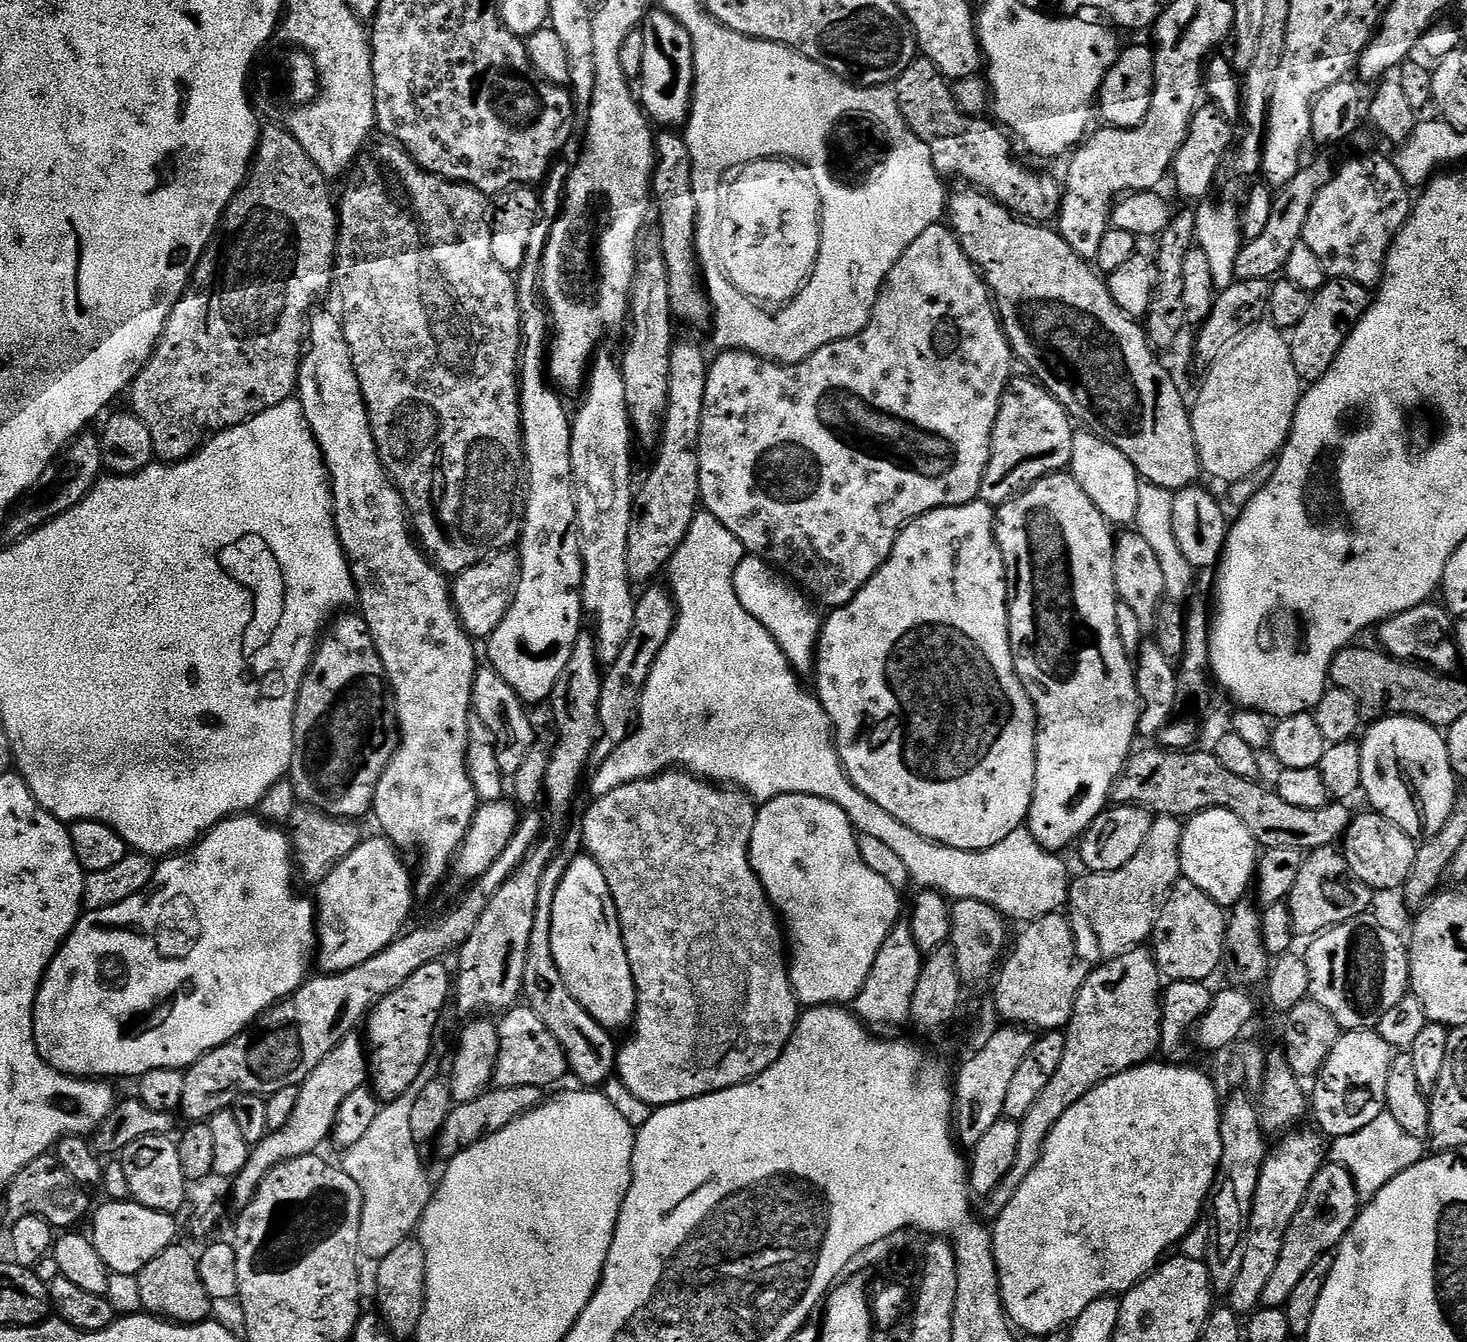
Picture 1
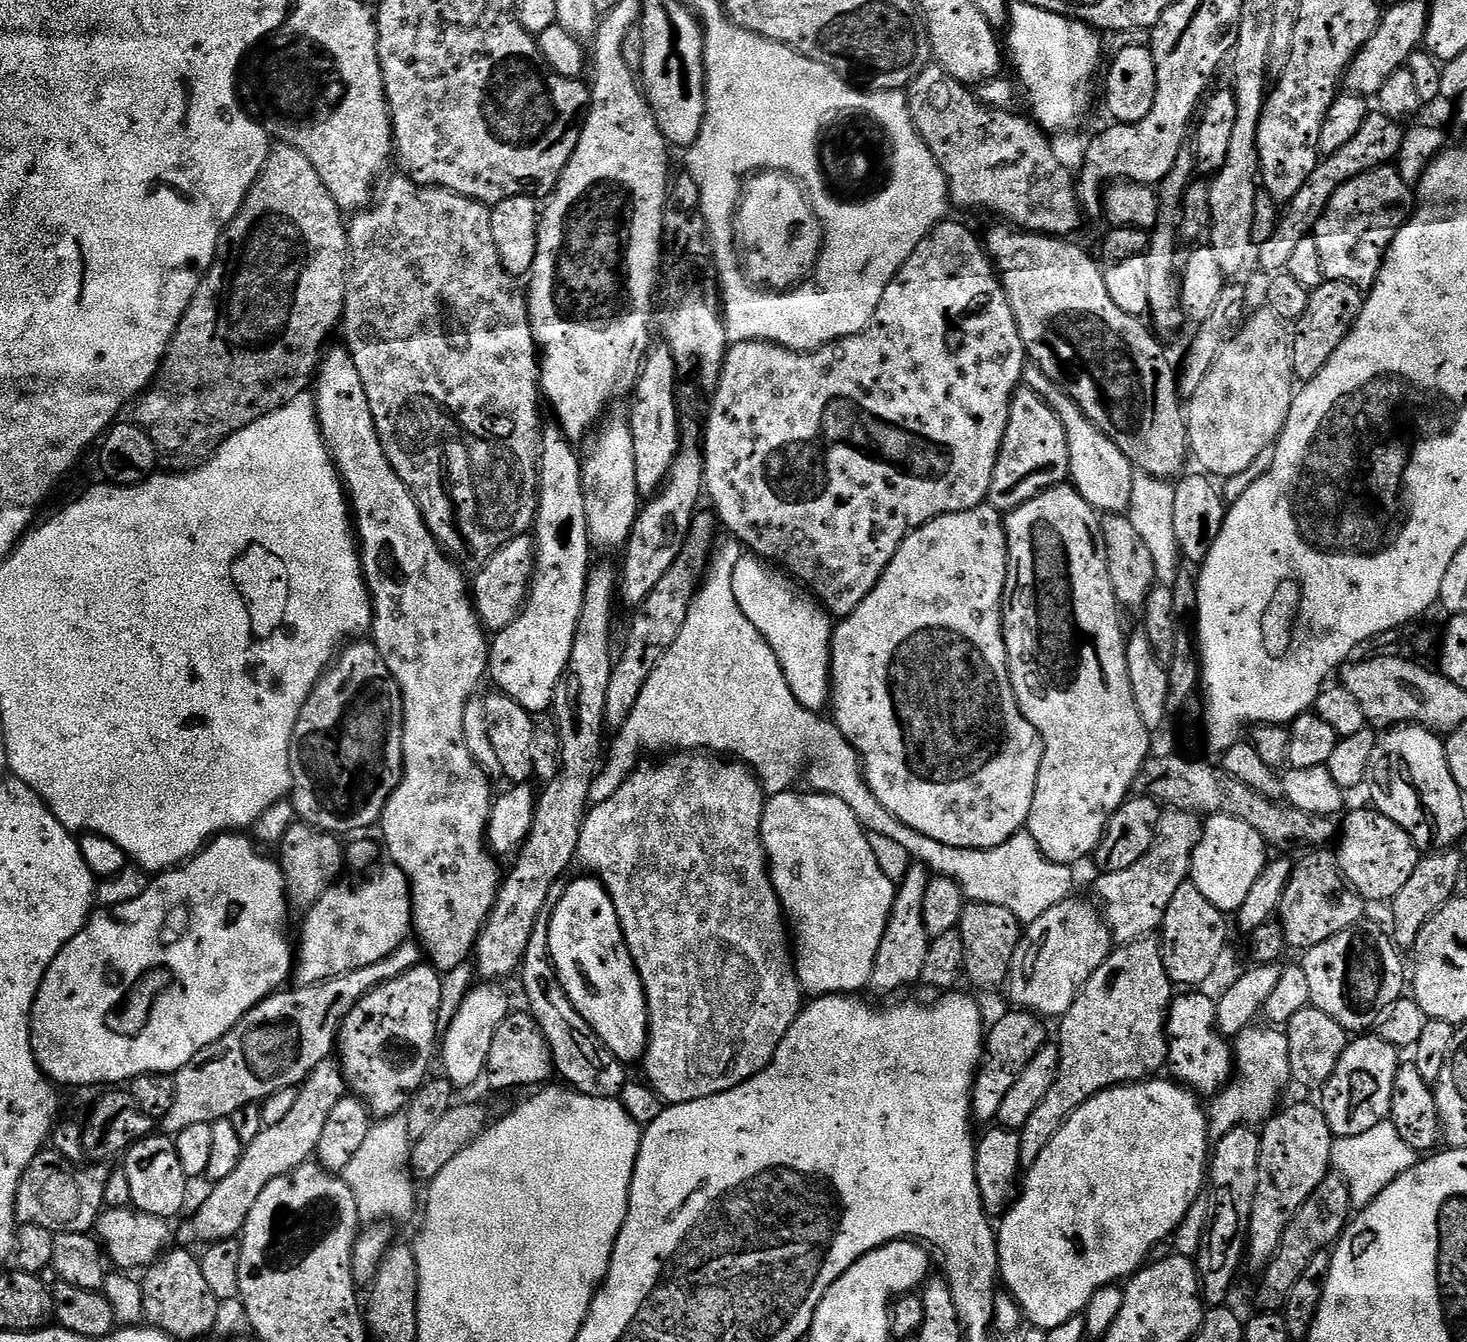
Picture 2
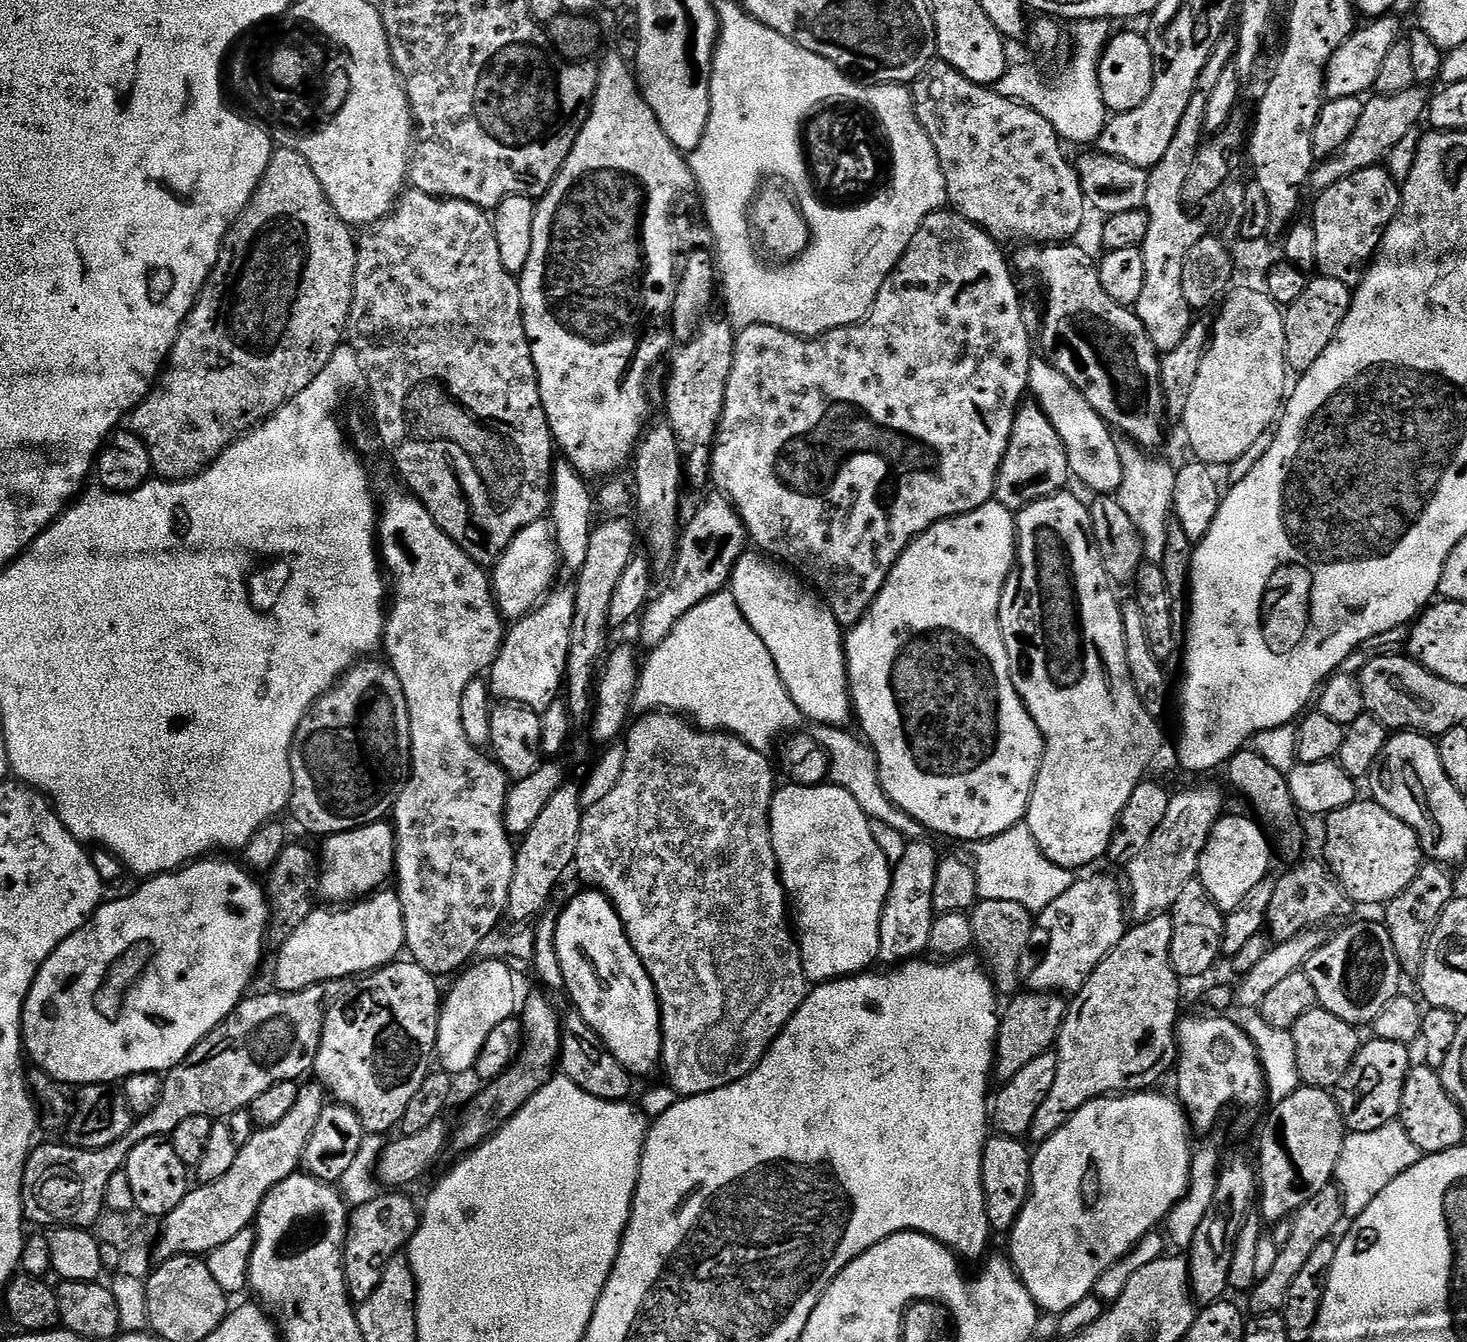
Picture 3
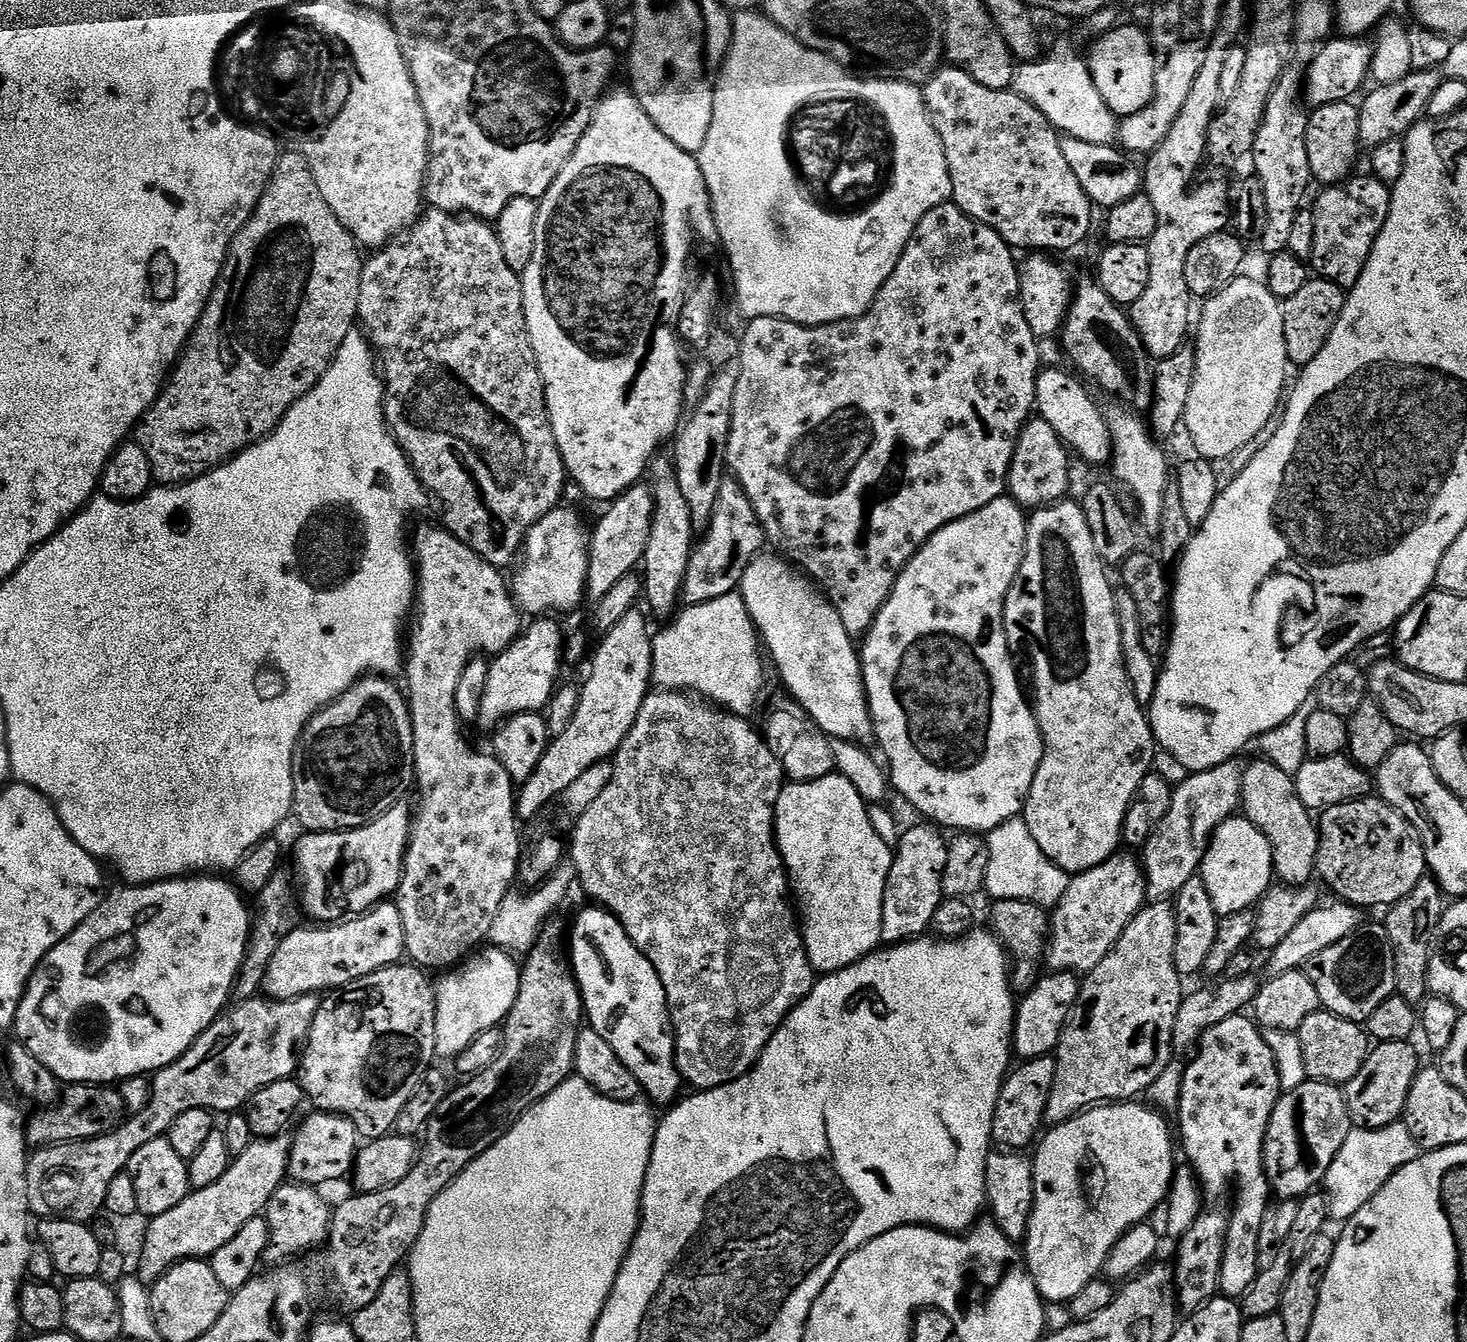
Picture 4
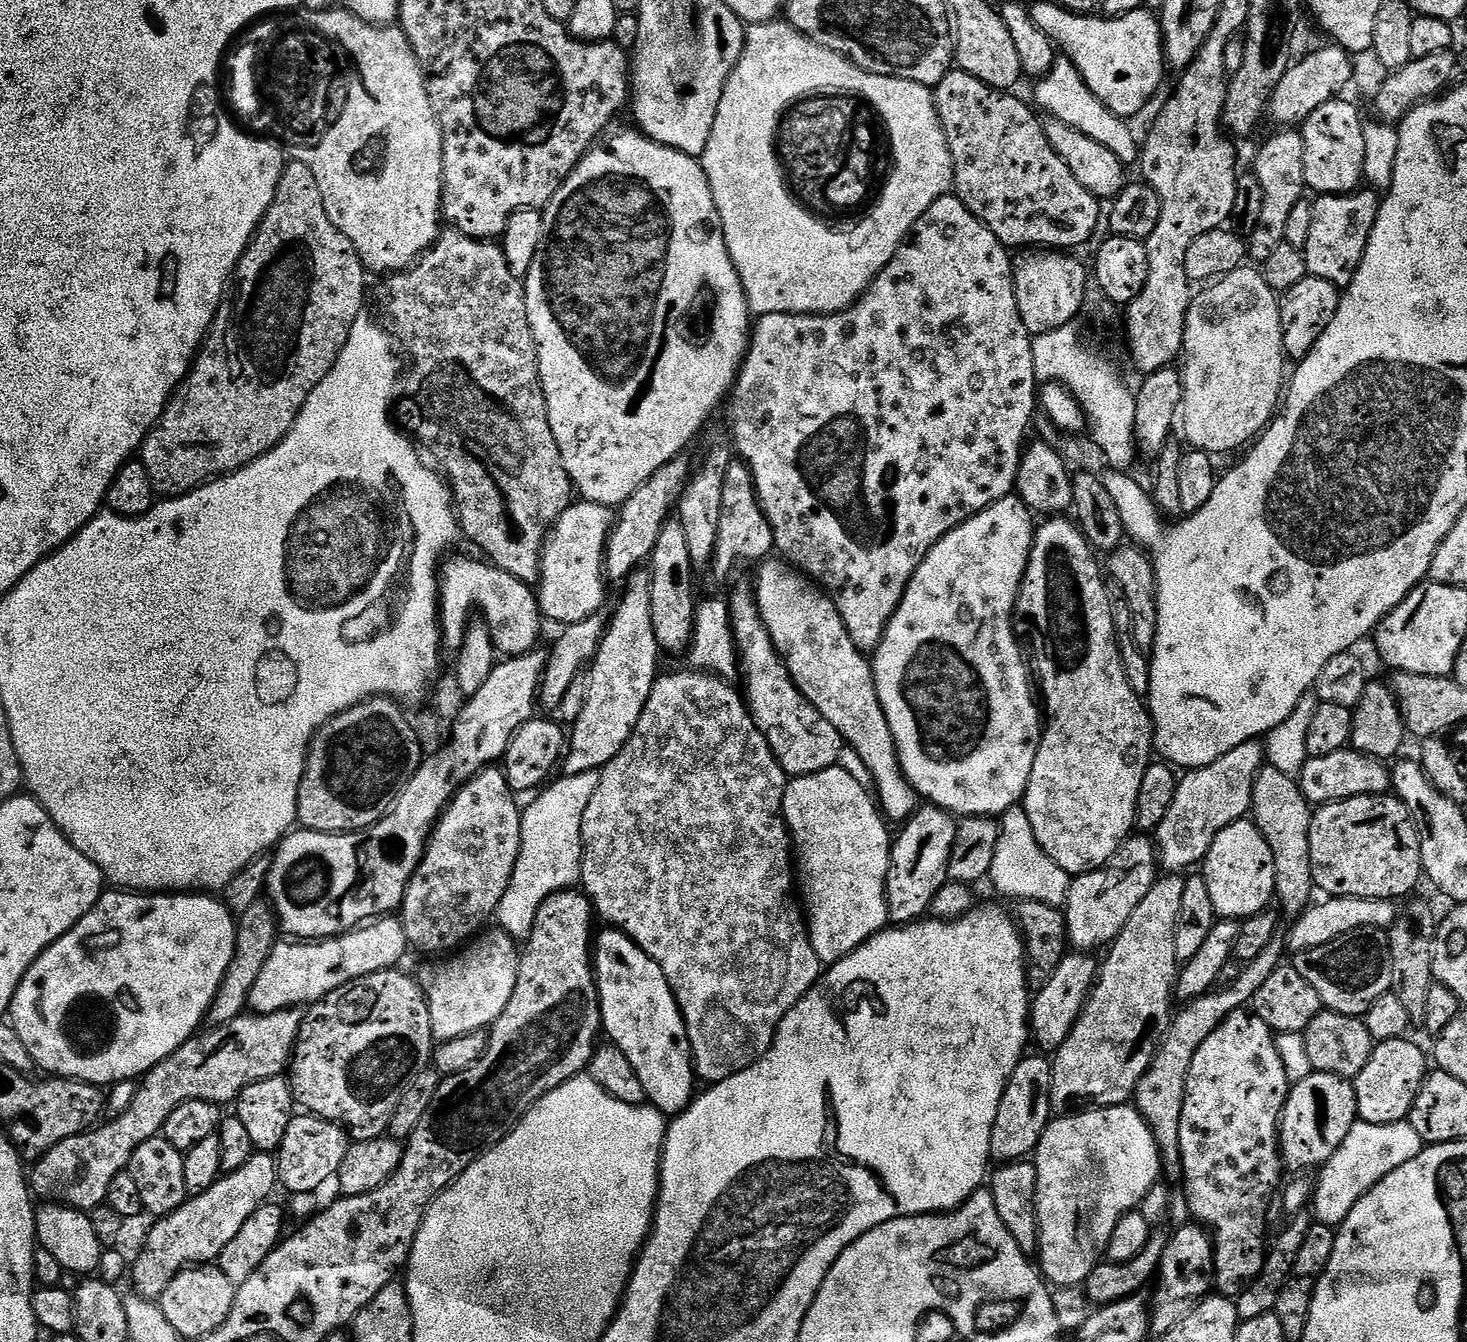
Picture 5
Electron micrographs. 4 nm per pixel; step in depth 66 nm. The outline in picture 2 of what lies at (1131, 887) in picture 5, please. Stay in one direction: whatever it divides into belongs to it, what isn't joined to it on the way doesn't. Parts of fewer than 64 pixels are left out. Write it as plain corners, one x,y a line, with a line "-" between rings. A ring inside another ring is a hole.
1069,898
1058,902
1058,906
1050,906
1042,918
1023,929
1006,985
1006,993
1017,1009
1035,1012
1041,1018
1063,1018
1094,970
1098,970
1113,951
1112,933
1097,905
1083,904
1076,899

